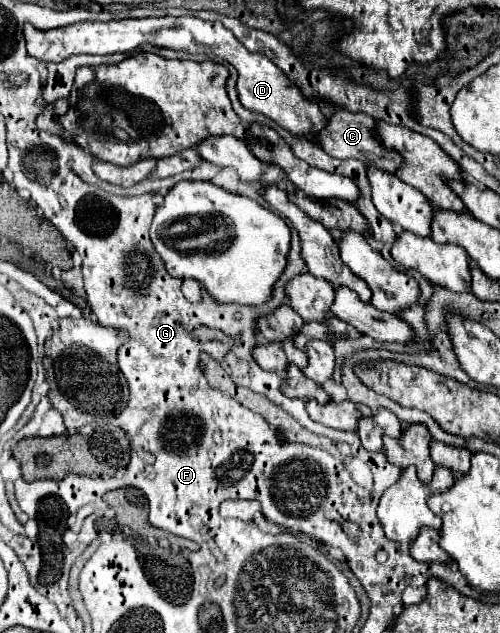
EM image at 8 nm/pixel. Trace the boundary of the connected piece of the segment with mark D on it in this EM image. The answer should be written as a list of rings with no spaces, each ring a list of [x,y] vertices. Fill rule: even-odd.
[[[149,17],[149,19],[123,19],[123,21],[83,21],[73,23],[67,27],[51,29],[51,31],[39,31],[25,25],[25,41],[27,51],[31,57],[51,63],[51,61],[63,61],[77,53],[89,53],[89,55],[107,55],[107,53],[131,53],[137,47],[151,43],[155,47],[173,49],[181,53],[195,53],[195,55],[213,55],[215,59],[223,59],[229,65],[233,65],[239,73],[237,81],[237,93],[239,101],[245,109],[261,113],[269,119],[273,119],[277,125],[281,125],[285,131],[289,131],[293,137],[317,141],[317,135],[327,127],[327,117],[321,113],[315,101],[305,99],[299,89],[275,67],[265,55],[249,53],[237,39],[227,31],[221,23],[215,21],[203,21],[197,17]]]

